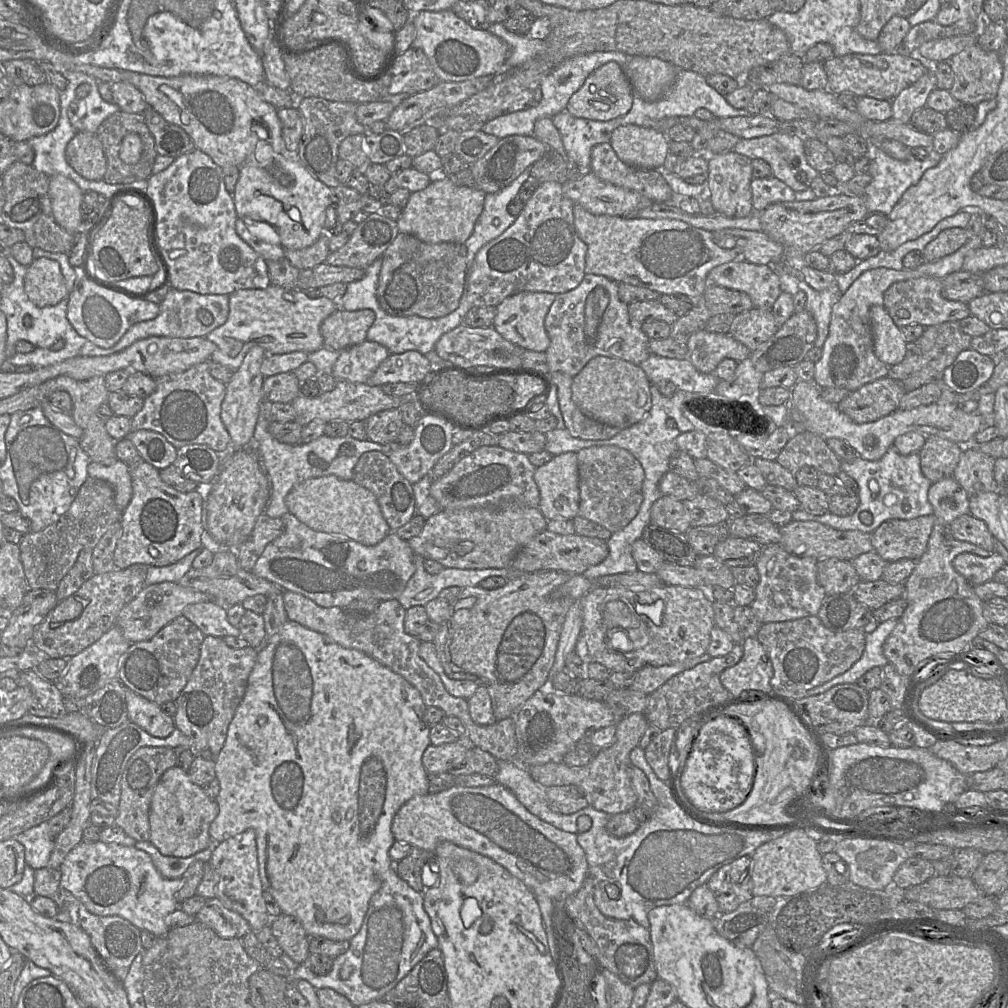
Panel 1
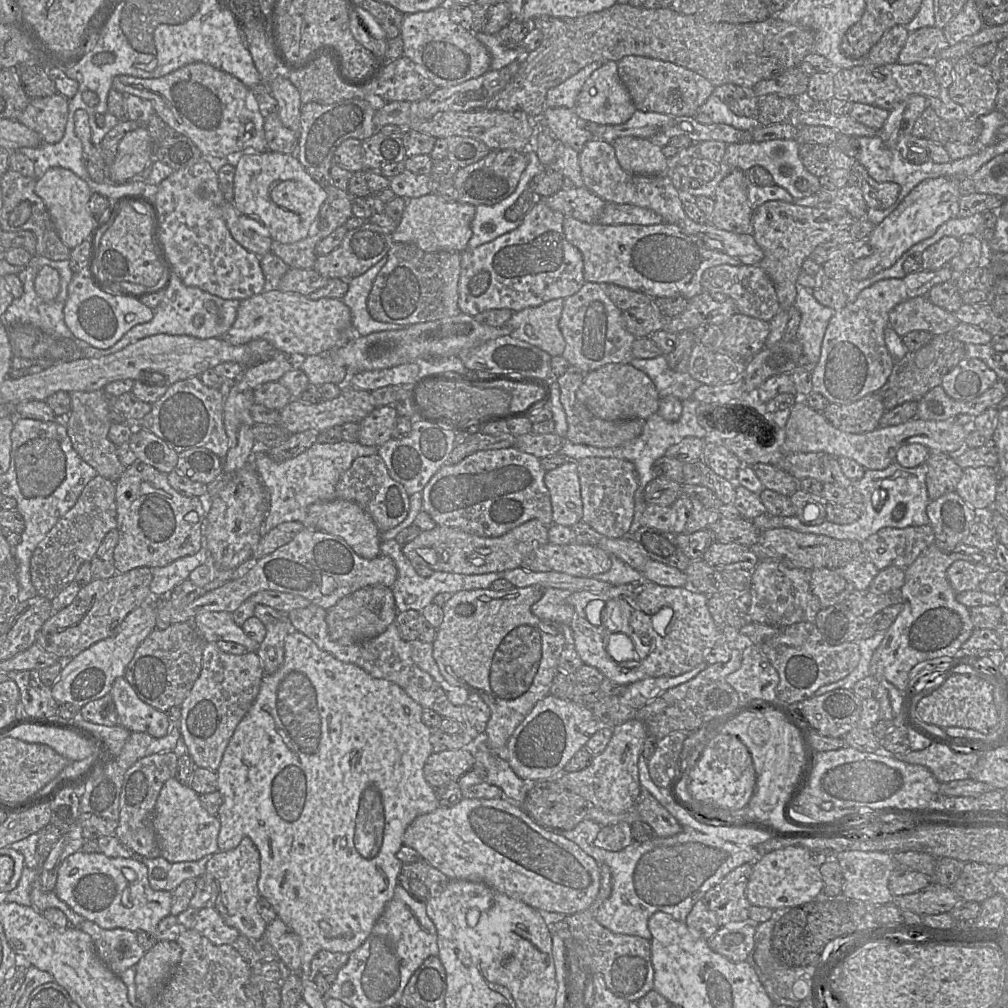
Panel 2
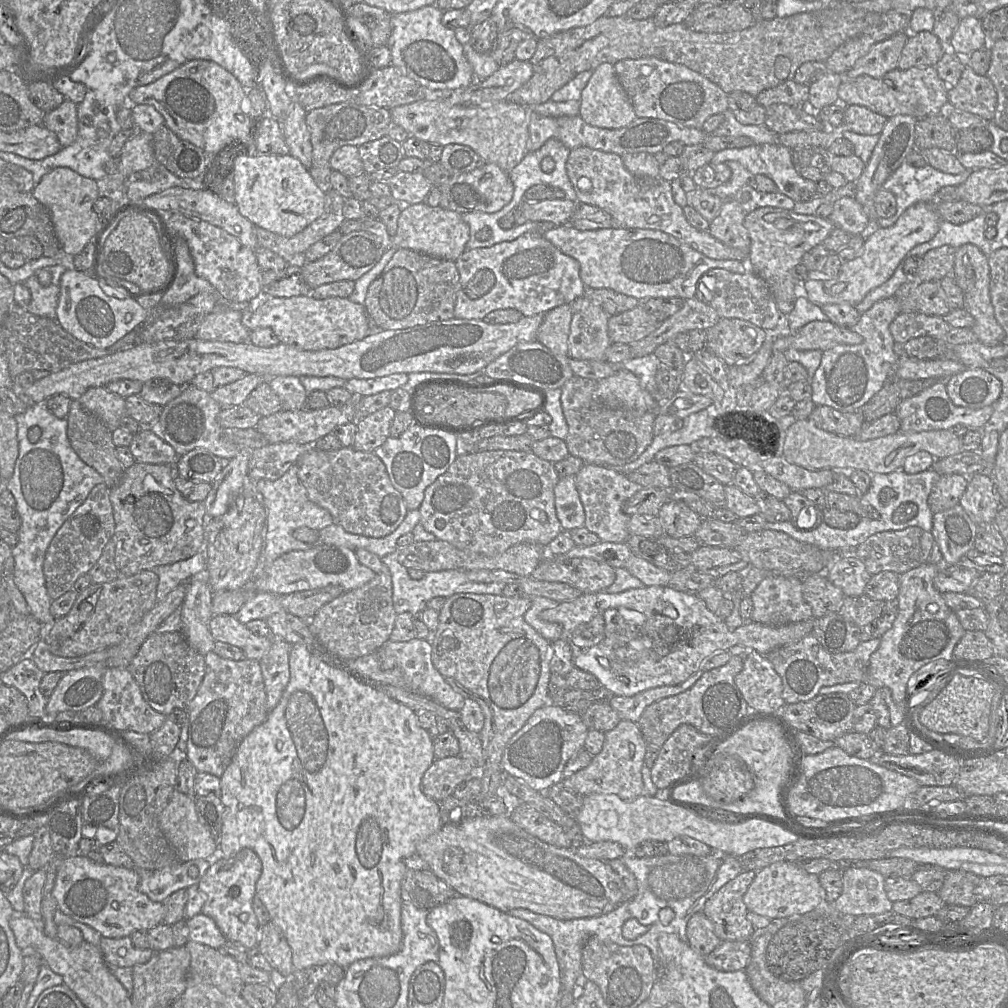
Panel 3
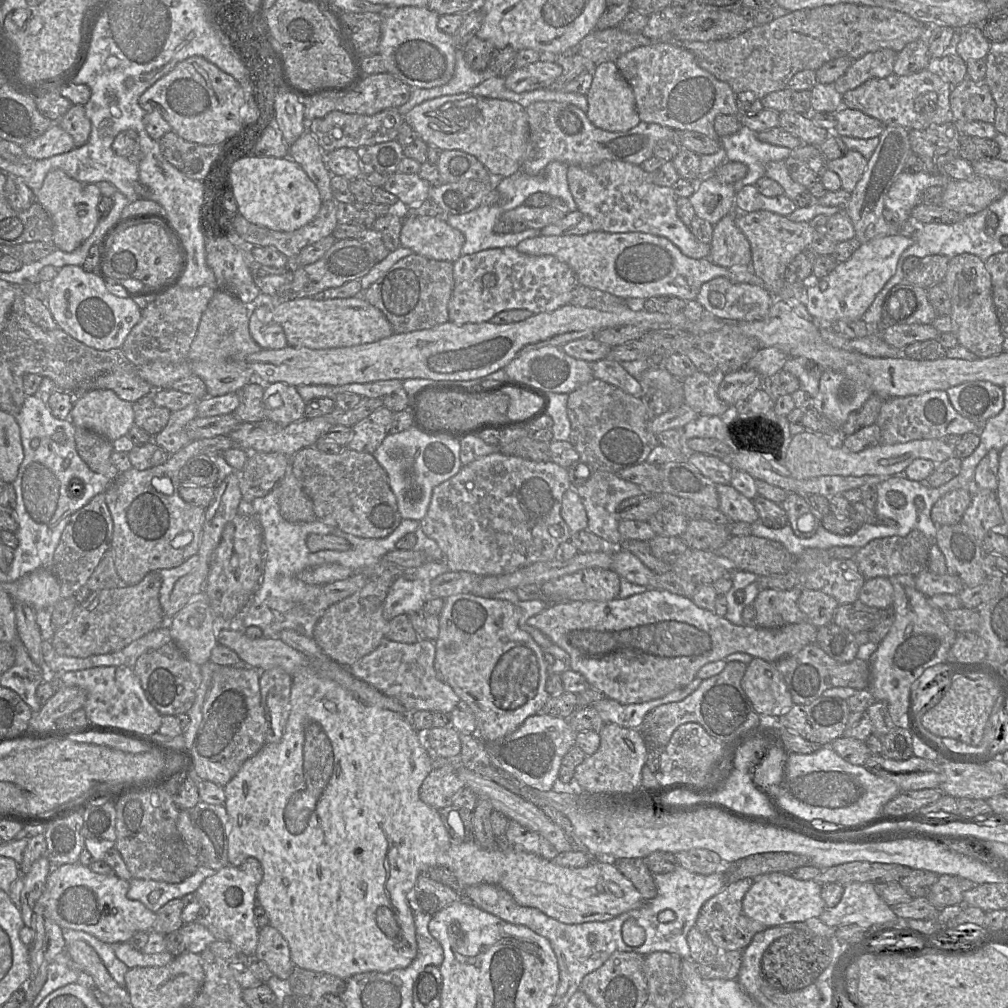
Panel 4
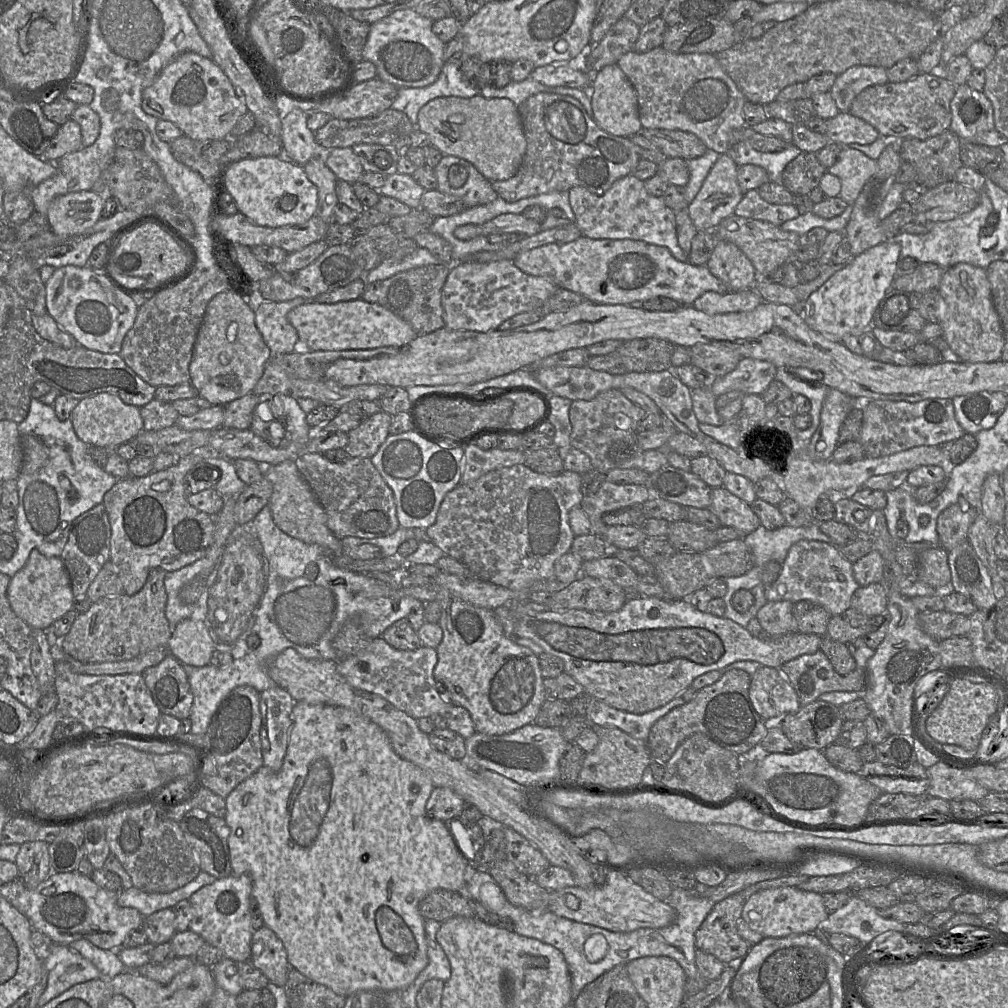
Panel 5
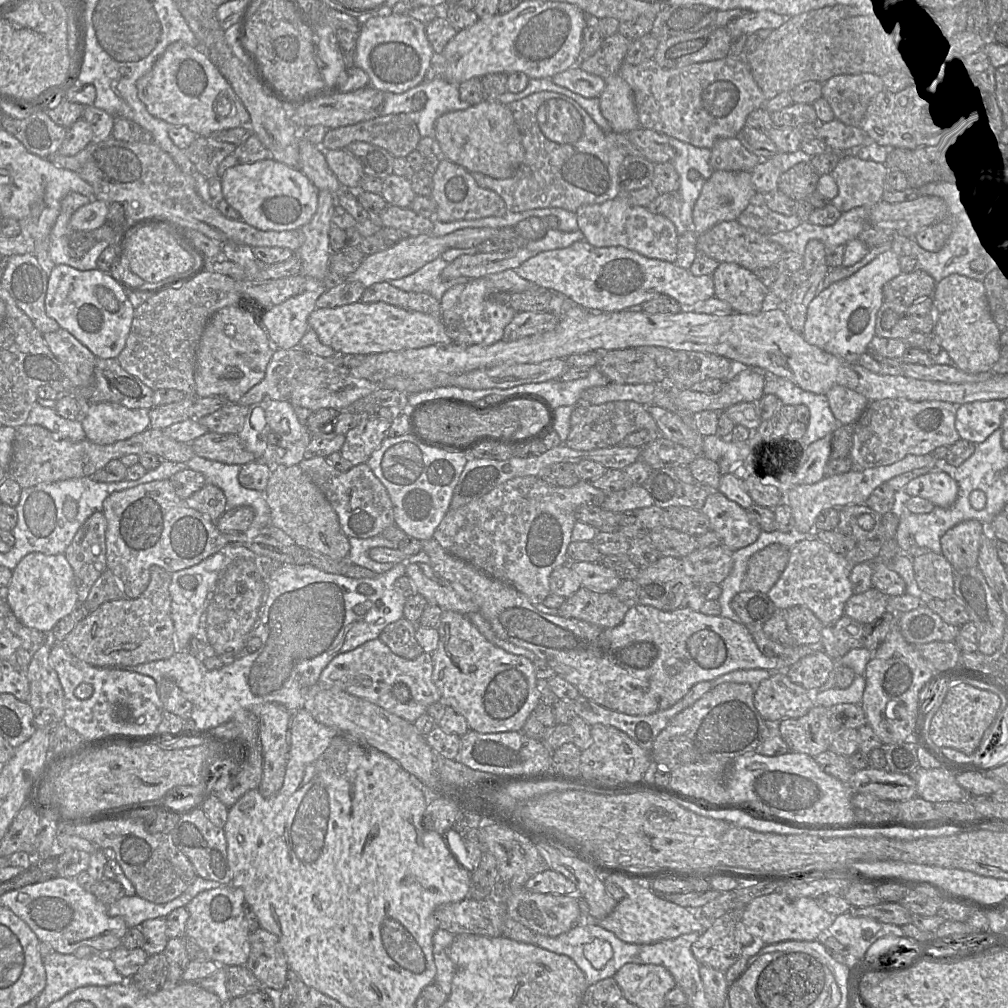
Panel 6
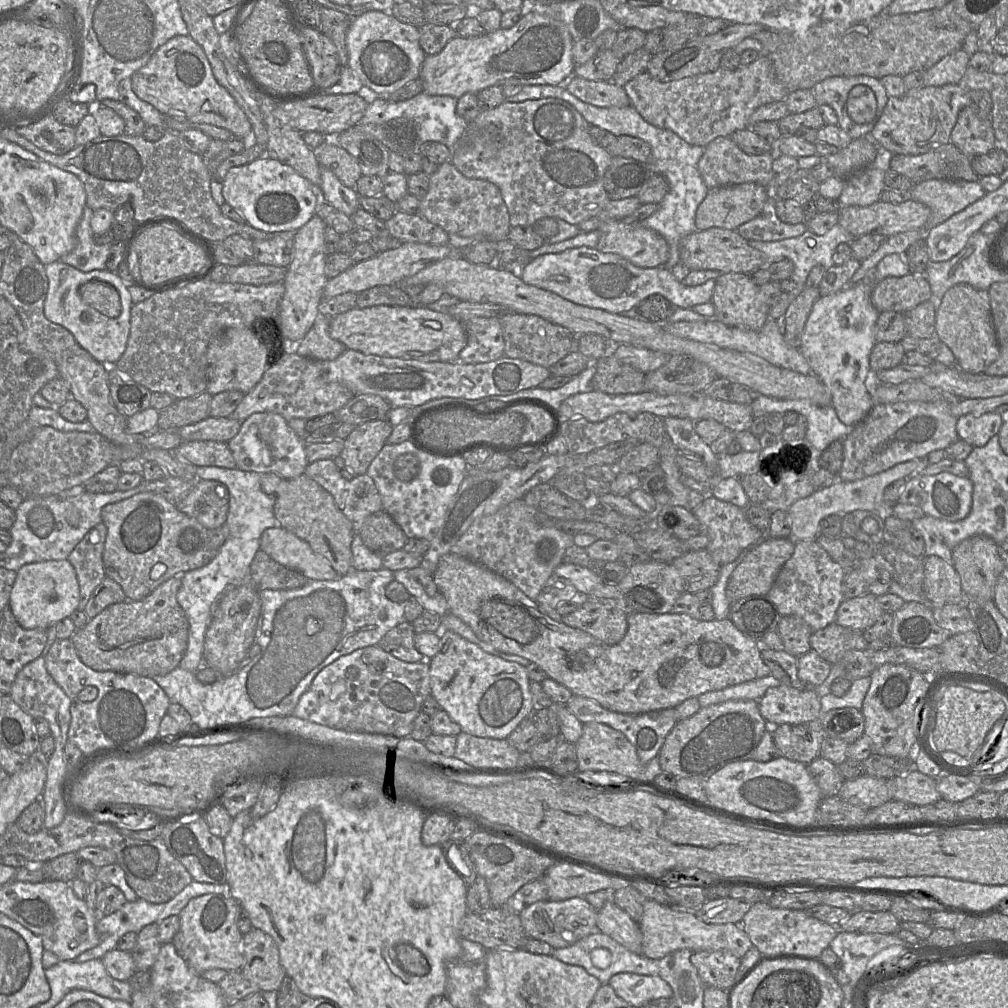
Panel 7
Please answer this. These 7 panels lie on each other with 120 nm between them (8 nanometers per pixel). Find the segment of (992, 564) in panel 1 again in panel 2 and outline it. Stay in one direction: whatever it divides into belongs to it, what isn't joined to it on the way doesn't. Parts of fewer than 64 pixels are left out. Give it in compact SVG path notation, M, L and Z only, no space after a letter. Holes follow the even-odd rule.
M958 560L947 569L947 579L956 593L977 590L992 570L990 566Z

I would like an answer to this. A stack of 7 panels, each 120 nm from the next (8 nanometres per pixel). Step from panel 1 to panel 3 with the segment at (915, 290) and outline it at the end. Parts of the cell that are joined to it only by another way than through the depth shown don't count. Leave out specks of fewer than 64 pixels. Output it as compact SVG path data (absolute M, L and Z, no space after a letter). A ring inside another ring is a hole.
M899 313L889 326L894 342L905 344L908 340L930 336L943 339L951 327L940 316L930 316L922 313Z

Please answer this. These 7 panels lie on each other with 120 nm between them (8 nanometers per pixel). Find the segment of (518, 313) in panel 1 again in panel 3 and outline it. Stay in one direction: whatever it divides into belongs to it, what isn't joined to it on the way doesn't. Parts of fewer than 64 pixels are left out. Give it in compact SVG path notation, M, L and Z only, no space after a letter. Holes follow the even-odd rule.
M563 304L549 310L544 314L536 341L556 354L568 355L571 319L570 304Z

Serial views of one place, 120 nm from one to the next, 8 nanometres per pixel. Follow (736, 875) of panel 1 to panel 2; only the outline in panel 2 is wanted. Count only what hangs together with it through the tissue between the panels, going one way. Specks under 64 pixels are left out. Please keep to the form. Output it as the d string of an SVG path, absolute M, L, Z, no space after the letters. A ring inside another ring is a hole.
M752 863L742 864L705 893L702 900L716 915L719 927L749 918L751 904L746 896L746 885L751 874Z

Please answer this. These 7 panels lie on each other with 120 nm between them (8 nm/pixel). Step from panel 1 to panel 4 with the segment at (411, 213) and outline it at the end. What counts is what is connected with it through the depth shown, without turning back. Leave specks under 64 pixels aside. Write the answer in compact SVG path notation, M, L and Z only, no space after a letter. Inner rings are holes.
M407 215L403 218L400 243L417 255L454 263L462 256L465 236L450 226L445 216Z

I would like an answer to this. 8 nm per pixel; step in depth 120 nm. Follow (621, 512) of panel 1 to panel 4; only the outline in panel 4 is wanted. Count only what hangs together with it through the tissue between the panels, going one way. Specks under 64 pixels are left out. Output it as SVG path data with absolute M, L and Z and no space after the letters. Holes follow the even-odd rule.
M595 470L592 476L581 486L574 488L587 514L587 530L600 537L609 548L616 549L621 542L618 531L617 507L624 500L644 493L644 490L629 481L620 478L616 473Z

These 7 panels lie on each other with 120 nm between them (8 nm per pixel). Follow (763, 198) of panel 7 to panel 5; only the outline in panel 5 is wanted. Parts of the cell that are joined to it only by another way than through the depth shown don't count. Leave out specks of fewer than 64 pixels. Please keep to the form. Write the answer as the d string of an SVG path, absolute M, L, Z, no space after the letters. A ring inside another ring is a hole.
M726 153L720 154L699 192L688 205L689 216L698 231L712 231L734 214L744 192L737 181L738 166Z

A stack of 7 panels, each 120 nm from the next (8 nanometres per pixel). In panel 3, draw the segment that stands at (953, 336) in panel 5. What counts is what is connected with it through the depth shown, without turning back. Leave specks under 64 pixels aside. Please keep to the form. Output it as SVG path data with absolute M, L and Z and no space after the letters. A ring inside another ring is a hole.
M973 244L960 246L955 250L951 277L962 290L964 299L963 308L974 318L974 324L971 330L976 335L978 342L986 346L1001 344L1006 335L995 319L994 309L990 299L988 256Z

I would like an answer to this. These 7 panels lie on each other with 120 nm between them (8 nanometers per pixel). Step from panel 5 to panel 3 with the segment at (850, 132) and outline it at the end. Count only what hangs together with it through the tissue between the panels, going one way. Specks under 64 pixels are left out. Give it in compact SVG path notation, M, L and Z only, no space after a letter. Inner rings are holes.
M847 105L844 110L843 129L861 135L879 135L887 119L867 107Z

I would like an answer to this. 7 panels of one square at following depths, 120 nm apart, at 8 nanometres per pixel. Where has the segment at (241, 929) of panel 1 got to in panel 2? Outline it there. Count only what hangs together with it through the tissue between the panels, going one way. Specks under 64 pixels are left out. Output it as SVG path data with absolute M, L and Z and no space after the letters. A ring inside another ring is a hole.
M212 906L199 910L194 929L215 945L231 945L240 935L236 929L225 924L221 915Z

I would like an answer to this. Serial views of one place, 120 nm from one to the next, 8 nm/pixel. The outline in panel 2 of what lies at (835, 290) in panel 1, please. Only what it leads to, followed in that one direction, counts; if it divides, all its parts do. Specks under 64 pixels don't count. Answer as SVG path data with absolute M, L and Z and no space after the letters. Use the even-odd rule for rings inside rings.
M797 282L796 292L794 306L801 315L796 339L802 345L802 354L817 364L828 323L835 311L821 305L812 295L812 291Z

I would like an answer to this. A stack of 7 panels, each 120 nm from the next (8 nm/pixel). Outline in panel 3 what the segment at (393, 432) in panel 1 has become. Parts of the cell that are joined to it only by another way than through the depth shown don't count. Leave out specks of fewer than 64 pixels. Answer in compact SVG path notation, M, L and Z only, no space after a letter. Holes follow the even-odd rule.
M388 405L355 421L357 431L352 447L363 452L374 452L390 437L390 426L395 414L396 412Z

